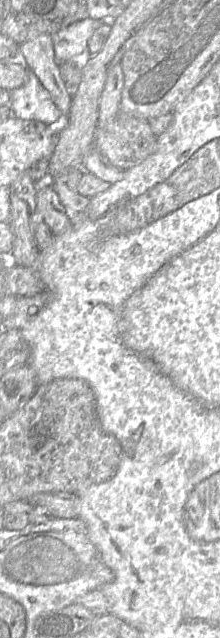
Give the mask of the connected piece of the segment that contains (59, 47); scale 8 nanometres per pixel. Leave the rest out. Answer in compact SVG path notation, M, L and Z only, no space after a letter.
M87 17L86 19L74 22L67 27L59 27L52 34L52 41L54 47L55 58L59 63L66 61L84 61L91 56L87 51L87 43L94 31L99 28L105 22L112 22L100 19L92 19Z

